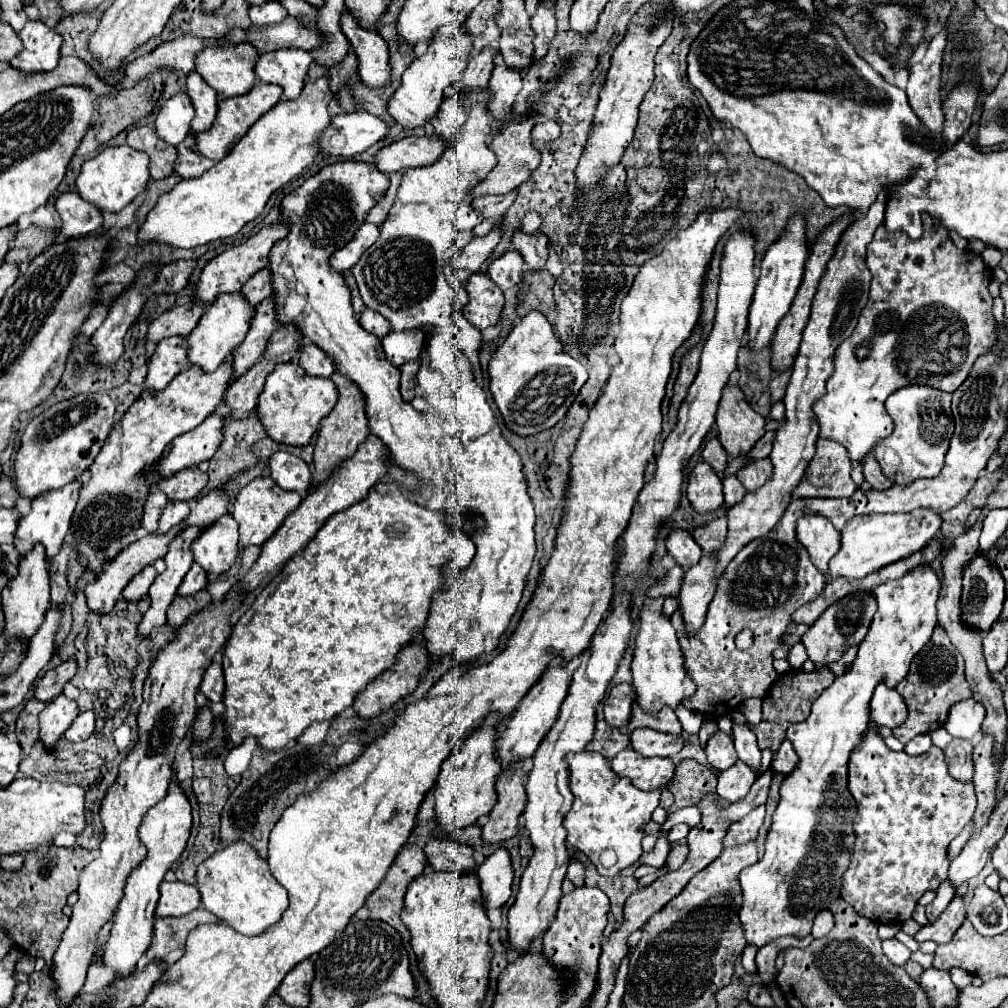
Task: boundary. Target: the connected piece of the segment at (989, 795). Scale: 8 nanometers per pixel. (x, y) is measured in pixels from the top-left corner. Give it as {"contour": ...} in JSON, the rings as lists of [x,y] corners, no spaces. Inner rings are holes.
{"contour":[[[982,736],[974,746],[974,786],[978,796],[978,806],[974,812],[974,832],[984,828],[988,816],[996,806],[996,788],[1000,780],[1000,766],[992,758],[992,738]]]}

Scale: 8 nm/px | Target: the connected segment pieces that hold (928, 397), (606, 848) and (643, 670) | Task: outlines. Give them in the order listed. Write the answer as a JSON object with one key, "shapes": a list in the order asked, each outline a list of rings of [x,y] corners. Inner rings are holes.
{"shapes":[[[[920,384],[904,386],[886,400],[886,410],[894,420],[894,430],[888,438],[880,440],[874,446],[874,456],[882,472],[894,484],[908,486],[908,482],[914,482],[920,478],[932,478],[940,474],[950,438],[954,434],[954,418],[950,412],[950,400],[952,400],[952,394],[932,388],[932,386],[930,388],[920,386]]],[[[586,750],[566,754],[566,764],[570,772],[570,790],[574,794],[572,808],[564,818],[568,842],[584,852],[602,876],[616,876],[642,856],[640,840],[644,836],[644,826],[650,822],[652,810],[660,802],[660,792],[667,790],[672,781],[652,792],[644,792],[632,786],[628,778],[614,774],[602,754]]],[[[648,604],[640,608],[640,624],[636,628],[636,646],[634,646],[634,658],[630,664],[634,688],[638,694],[638,704],[648,712],[656,714],[664,706],[676,708],[682,704],[684,698],[692,696],[696,686],[690,680],[686,668],[684,668],[684,656],[680,652],[676,630],[670,622],[670,616],[662,612],[662,608],[652,610]]]]}

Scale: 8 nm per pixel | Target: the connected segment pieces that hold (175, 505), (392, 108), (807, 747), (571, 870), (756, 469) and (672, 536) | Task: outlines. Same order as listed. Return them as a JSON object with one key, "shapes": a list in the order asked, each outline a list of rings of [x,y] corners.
{"shapes":[[[[170,500],[170,502],[166,504],[162,516],[160,516],[160,526],[158,526],[156,532],[158,532],[158,534],[168,532],[172,526],[180,524],[180,522],[188,516],[188,512],[190,512],[188,502],[176,502],[176,500]]],[[[444,32],[438,38],[434,38],[426,54],[416,58],[408,66],[408,70],[402,76],[400,88],[392,94],[388,102],[388,114],[394,118],[394,122],[400,124],[404,130],[414,130],[418,126],[428,124],[430,118],[434,118],[440,108],[440,102],[444,98],[442,96],[444,88],[454,84],[460,78],[460,74],[466,70],[470,50],[472,50],[472,40],[468,36],[454,38],[454,32]]],[[[920,564],[906,572],[898,580],[890,580],[874,588],[878,610],[872,618],[872,626],[864,642],[860,642],[858,656],[850,664],[850,670],[838,676],[832,686],[828,686],[822,696],[812,704],[810,716],[788,728],[788,740],[800,756],[800,764],[794,772],[786,776],[780,788],[780,804],[774,812],[774,822],[764,844],[764,856],[752,868],[746,868],[740,874],[740,884],[744,890],[744,904],[740,910],[740,922],[744,926],[746,944],[762,948],[768,942],[780,936],[792,936],[802,940],[810,934],[812,920],[816,912],[824,910],[832,900],[840,898],[840,880],[848,868],[850,850],[854,844],[854,816],[856,802],[848,792],[848,758],[856,746],[860,746],[864,732],[868,732],[868,704],[874,694],[874,688],[884,682],[888,688],[896,688],[908,674],[910,662],[916,652],[928,642],[932,630],[936,628],[936,600],[940,594],[940,580],[928,564]]],[[[570,858],[570,866],[568,866],[568,878],[572,880],[572,884],[576,888],[584,886],[584,864],[580,864],[578,860]]],[[[764,458],[764,460],[756,460],[756,462],[750,462],[748,466],[744,466],[736,478],[744,484],[746,490],[756,490],[760,488],[772,474],[772,464],[770,464],[770,458]]],[[[680,528],[670,530],[664,542],[666,542],[666,550],[674,556],[676,564],[680,564],[682,568],[690,568],[702,558],[700,546],[694,542],[692,534],[686,530],[680,530]]]]}

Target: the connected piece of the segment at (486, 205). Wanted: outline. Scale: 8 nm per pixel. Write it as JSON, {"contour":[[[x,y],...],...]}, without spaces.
{"contour":[[[516,190],[504,194],[504,196],[480,196],[472,200],[472,208],[480,210],[480,214],[484,216],[484,220],[480,222],[480,226],[476,226],[474,236],[484,236],[488,234],[498,220],[502,220],[504,212],[508,210],[508,206],[516,200]]]}

